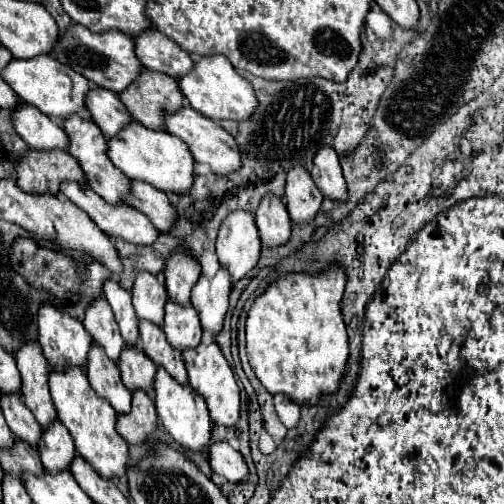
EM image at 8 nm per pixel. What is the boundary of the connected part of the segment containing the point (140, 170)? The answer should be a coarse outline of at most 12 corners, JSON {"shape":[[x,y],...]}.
{"shape":[[133,120],[107,140],[129,178],[163,192],[189,192],[185,142]]}

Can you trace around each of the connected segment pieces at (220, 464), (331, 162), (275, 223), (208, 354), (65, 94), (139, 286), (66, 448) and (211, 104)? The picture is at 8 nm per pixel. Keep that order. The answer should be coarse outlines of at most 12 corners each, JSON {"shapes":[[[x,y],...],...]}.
{"shapes":[[[227,442],[209,446],[209,466],[233,484],[249,474],[243,456]],[[333,148],[317,150],[311,178],[335,200],[347,198],[339,156]],[[267,194],[255,212],[261,242],[285,244],[291,218],[281,198]],[[221,348],[183,350],[189,386],[215,424],[239,418],[239,386]],[[51,54],[13,58],[1,78],[53,120],[89,118],[89,80]],[[139,272],[131,294],[137,316],[161,326],[163,280]],[[59,418],[43,426],[37,450],[45,470],[59,474],[75,458]],[[221,54],[179,76],[181,94],[215,122],[245,120],[253,86]]]}

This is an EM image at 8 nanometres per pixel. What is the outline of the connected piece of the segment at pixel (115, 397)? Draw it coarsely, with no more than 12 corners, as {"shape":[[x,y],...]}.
{"shape":[[91,344],[87,378],[115,412],[131,410],[131,392],[117,364]]}

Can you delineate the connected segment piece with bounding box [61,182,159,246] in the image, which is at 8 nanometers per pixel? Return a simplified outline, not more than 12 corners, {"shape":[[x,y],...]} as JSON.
{"shape":[[83,182],[61,194],[111,238],[149,246],[159,230],[127,204],[105,202]]}

